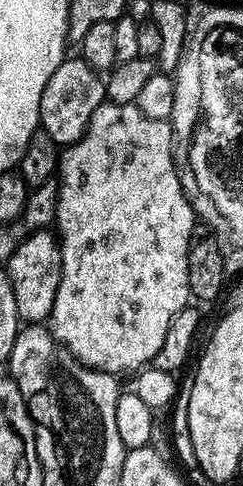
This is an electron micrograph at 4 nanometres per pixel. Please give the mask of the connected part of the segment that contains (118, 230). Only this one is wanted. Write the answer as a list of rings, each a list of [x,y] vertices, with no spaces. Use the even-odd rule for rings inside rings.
[[[103,101],[92,113],[90,124],[80,141],[69,144],[61,152],[56,172],[58,185],[58,213],[56,216],[56,235],[62,248],[62,272],[60,285],[56,289],[56,301],[50,310],[48,326],[51,335],[76,356],[85,367],[93,367],[95,371],[130,371],[133,367],[142,369],[156,357],[160,345],[164,345],[164,336],[172,325],[172,321],[191,302],[190,286],[188,285],[188,253],[192,236],[195,234],[196,211],[182,190],[183,176],[174,166],[174,128],[165,119],[144,117],[140,109],[133,103],[111,103]]]

